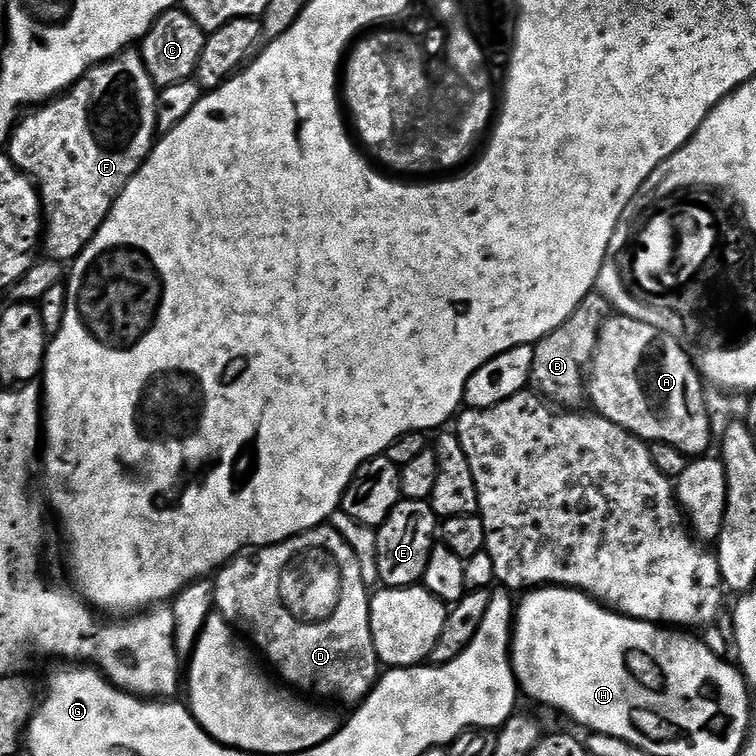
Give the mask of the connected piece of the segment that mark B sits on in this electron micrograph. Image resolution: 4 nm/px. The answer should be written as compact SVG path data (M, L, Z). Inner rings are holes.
M596 290L566 318L558 330L546 334L534 346L534 366L531 383L545 400L564 410L576 410L586 400L586 373L592 363L592 355L598 346L600 327L610 315L610 305Z

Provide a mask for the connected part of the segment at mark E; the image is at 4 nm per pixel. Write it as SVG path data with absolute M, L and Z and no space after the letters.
M401 499L376 532L380 584L385 588L410 588L419 585L437 543L438 517L431 503L428 500Z

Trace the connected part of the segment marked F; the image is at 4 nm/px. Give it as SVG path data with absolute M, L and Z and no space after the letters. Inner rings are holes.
M125 50L112 60L93 66L67 92L29 111L12 129L6 154L40 189L40 202L44 206L42 248L48 251L45 252L47 259L71 262L88 245L90 238L98 234L98 226L106 222L118 194L122 194L126 182L130 182L146 162L158 139L157 95L156 83L150 78L139 51Z

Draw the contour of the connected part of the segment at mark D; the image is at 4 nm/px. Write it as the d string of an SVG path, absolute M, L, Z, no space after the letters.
M331 526L312 528L308 532L300 532L296 536L291 536L281 544L270 544L267 548L252 550L247 554L236 556L215 573L214 583L216 585L215 611L223 616L236 629L237 633L247 637L258 649L258 652L258 647L260 647L259 655L261 657L264 655L276 667L275 675L277 677L280 675L279 679L285 685L296 690L313 688L318 695L325 696L328 700L341 700L344 704L352 704L351 706L363 702L376 687L376 681L382 675L382 665L374 650L374 638L370 630L370 586L366 582L362 582L362 566L358 566L358 558L354 554L354 550L350 550L346 538L342 538L342 534L338 534Z

